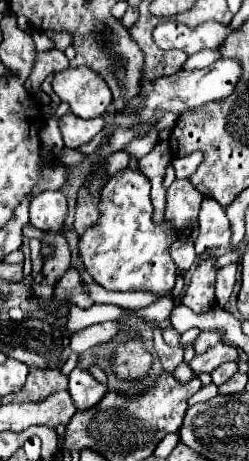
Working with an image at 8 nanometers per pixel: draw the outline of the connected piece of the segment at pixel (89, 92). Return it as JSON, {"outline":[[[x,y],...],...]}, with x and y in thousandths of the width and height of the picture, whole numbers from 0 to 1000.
{"outline":[[[353,143],[273,148],[217,165],[209,191],[249,221],[273,221],[289,243],[337,260],[410,252],[450,226],[450,200],[418,169]]]}

